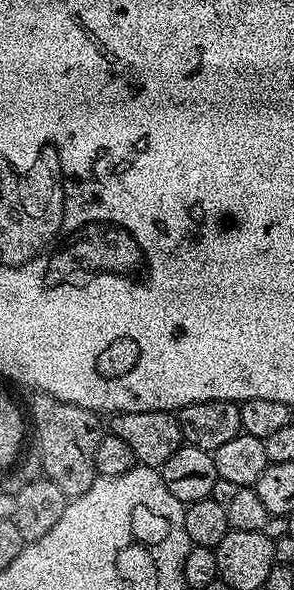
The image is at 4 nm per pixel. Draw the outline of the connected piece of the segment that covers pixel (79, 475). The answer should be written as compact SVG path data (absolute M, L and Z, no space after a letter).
M35 393L30 396L30 426L39 424L41 446L44 448L44 463L51 472L51 480L67 495L68 500L76 499L95 484L97 472L95 458L97 445L105 434L105 427L99 424L100 416L81 405L61 401L52 395Z

